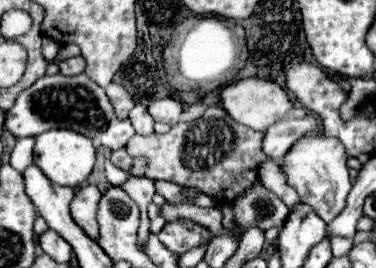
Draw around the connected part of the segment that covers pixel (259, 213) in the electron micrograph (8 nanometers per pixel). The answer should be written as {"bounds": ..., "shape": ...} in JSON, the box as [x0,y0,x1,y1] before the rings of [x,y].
{"bounds":[232,185,288,231],"shape":[[[252,185],[244,197],[232,203],[234,217],[238,227],[244,231],[248,227],[258,225],[260,229],[282,227],[288,217],[288,207],[266,187]]]}

